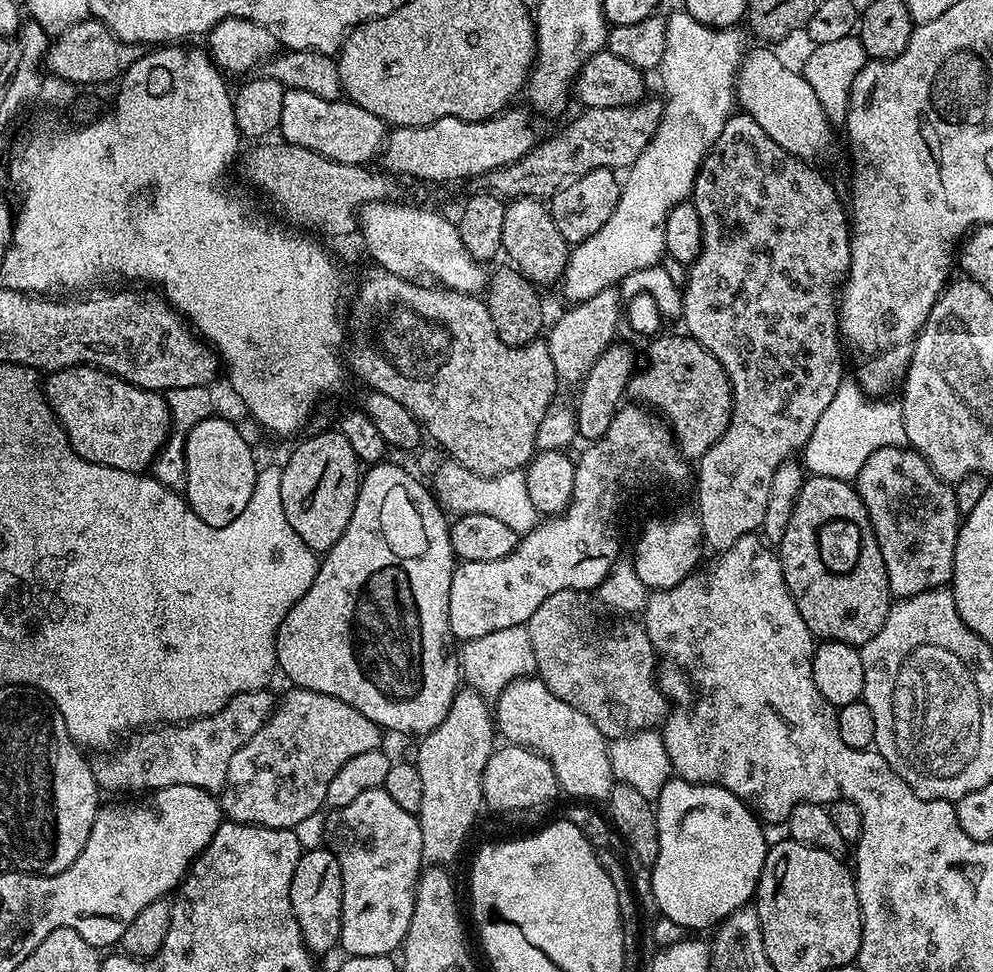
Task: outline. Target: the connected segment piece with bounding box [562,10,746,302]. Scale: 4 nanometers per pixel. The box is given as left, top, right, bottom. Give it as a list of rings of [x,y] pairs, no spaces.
[[[683,10],[667,13],[666,16],[666,54],[662,54],[662,62],[658,69],[660,84],[664,87],[662,99],[664,109],[658,122],[658,130],[654,130],[654,138],[634,158],[634,162],[622,176],[618,206],[614,214],[590,238],[580,240],[568,253],[568,265],[562,277],[564,296],[568,302],[579,302],[594,298],[607,288],[616,288],[635,272],[652,268],[661,263],[665,255],[666,218],[674,206],[689,199],[692,187],[696,181],[698,170],[708,156],[709,150],[718,142],[718,134],[722,134],[722,126],[726,126],[729,116],[734,112],[734,89],[736,87],[736,72],[746,55],[744,48],[745,33],[739,27],[711,28],[698,22],[692,15]]]

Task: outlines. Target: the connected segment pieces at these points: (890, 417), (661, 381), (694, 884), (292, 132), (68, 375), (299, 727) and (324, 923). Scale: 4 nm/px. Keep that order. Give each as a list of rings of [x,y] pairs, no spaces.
[[[845,378],[838,386],[838,394],[834,394],[830,406],[826,406],[822,418],[818,418],[814,434],[810,434],[803,446],[803,467],[813,476],[852,482],[862,466],[866,466],[866,458],[870,458],[874,450],[907,445],[902,410],[895,399],[888,399],[892,398],[870,398],[855,379]]]
[[[679,335],[655,337],[657,340],[648,348],[648,361],[644,368],[635,369],[626,392],[633,401],[659,413],[671,428],[680,455],[696,462],[726,434],[726,426],[730,426],[732,387],[726,370],[722,370],[722,362],[718,362],[706,346],[692,336]]]
[[[669,778],[654,801],[660,853],[651,865],[652,896],[660,907],[659,915],[680,928],[708,928],[719,925],[725,916],[745,907],[755,897],[756,887],[766,862],[768,845],[763,838],[764,824],[756,813],[730,790],[717,784],[692,784],[688,780]]]
[[[287,89],[282,98],[282,122],[279,135],[287,143],[314,150],[334,162],[367,165],[381,155],[386,139],[386,125],[382,118],[362,110],[347,98],[327,100],[306,90]]]
[[[64,368],[43,381],[44,398],[82,457],[114,470],[143,473],[151,469],[160,447],[168,441],[173,416],[161,393],[136,388],[103,368]]]
[[[297,688],[287,689],[289,692],[279,697],[272,717],[230,758],[230,770],[224,783],[223,792],[218,799],[227,819],[239,824],[257,824],[267,828],[295,829],[302,818],[310,818],[310,814],[320,812],[326,804],[326,790],[330,790],[330,778],[355,758],[358,754],[366,754],[366,750],[374,750],[383,745],[385,733],[366,714],[354,710],[346,702],[334,698],[330,694],[318,694],[314,690]]]
[[[327,846],[301,851],[298,866],[294,866],[294,878],[290,882],[290,906],[294,910],[294,918],[298,918],[298,926],[309,952],[328,952],[339,945],[342,926],[342,866],[338,866],[338,858],[334,858]]]

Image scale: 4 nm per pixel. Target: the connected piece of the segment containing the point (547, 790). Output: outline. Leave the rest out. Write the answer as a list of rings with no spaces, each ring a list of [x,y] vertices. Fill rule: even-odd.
[[[515,746],[497,747],[486,762],[486,770],[482,774],[482,794],[484,804],[492,807],[496,814],[517,812],[520,808],[536,808],[540,804],[548,804],[555,796],[561,795],[558,778],[554,778],[554,770],[546,758],[529,748]]]

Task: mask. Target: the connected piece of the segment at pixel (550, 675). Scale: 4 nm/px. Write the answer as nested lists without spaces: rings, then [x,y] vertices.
[[[573,588],[558,590],[558,594],[550,594],[550,598],[530,614],[526,627],[534,650],[535,675],[554,690],[562,702],[570,702],[570,706],[582,710],[582,714],[586,714],[586,718],[590,718],[590,722],[609,738],[626,736],[630,732],[647,732],[663,725],[670,705],[658,683],[656,652],[643,623],[636,618],[600,620],[588,598],[588,592],[576,592]]]

